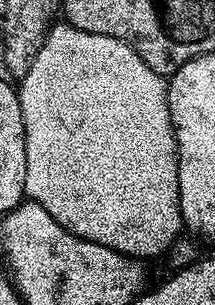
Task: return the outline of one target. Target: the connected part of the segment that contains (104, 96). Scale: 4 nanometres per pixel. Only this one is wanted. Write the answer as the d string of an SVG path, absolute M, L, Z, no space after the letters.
M67 22L57 23L48 29L42 50L30 66L23 80L19 81L20 105L24 119L24 137L26 138L26 186L24 195L33 200L54 222L58 222L75 236L110 246L114 250L131 254L137 258L156 256L168 243L177 239L182 221L180 218L180 191L178 190L178 153L176 151L176 134L172 126L172 116L168 113L168 85L165 77L159 76L146 62L142 62L140 53L131 44L123 44L102 34L90 34L72 27Z

